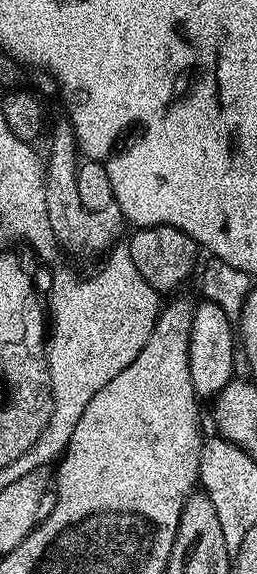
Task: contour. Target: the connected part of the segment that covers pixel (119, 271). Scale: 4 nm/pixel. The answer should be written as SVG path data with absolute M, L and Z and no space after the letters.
M115 245L102 260L102 267L87 278L78 278L74 270L58 270L50 286L48 314L54 317L54 326L52 322L52 333L48 338L48 365L53 393L62 394L62 438L66 440L72 436L76 420L80 420L84 408L88 408L88 400L92 400L94 393L108 384L112 376L124 372L124 368L128 368L136 356L140 356L140 348L144 348L150 339L150 330L160 309L159 291L151 288L148 280L136 272L129 245Z

